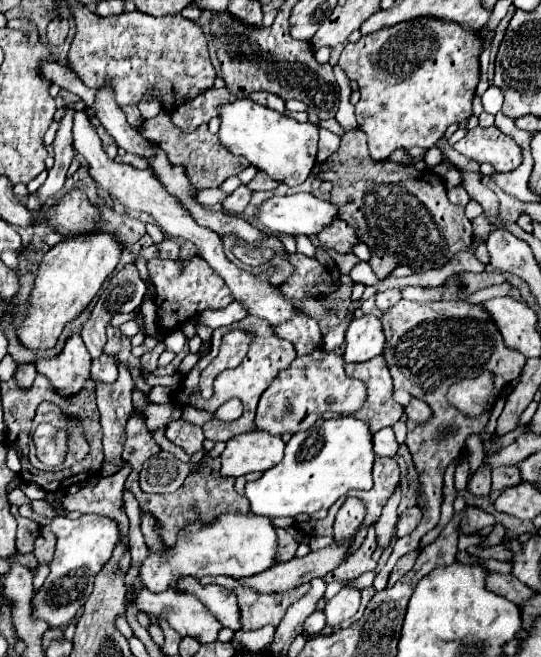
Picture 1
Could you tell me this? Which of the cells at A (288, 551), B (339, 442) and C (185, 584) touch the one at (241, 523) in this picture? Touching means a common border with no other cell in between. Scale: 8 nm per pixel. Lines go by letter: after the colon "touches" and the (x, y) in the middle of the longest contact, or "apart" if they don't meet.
A: touches (277, 543)
B: touches (261, 514)
C: touches (187, 575)

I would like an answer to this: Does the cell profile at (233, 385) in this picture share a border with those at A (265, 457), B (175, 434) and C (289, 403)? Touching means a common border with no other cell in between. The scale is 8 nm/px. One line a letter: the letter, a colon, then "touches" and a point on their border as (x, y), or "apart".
A: touches (240, 433)
B: touches (203, 432)
C: touches (267, 387)

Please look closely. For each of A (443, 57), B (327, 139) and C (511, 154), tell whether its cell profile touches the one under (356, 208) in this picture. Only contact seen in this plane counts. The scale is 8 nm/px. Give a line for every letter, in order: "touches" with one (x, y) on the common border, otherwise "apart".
A: touches (364, 132)
B: touches (331, 153)
C: apart

